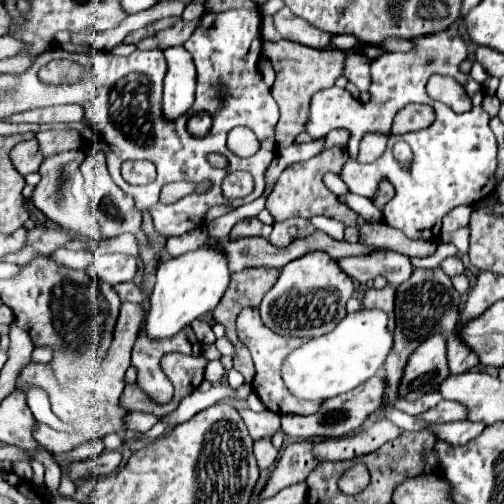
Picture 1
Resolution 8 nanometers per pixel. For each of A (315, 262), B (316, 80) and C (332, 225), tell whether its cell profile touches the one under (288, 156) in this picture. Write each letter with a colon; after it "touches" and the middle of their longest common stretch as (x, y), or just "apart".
A: apart
B: touches (286, 147)
C: apart

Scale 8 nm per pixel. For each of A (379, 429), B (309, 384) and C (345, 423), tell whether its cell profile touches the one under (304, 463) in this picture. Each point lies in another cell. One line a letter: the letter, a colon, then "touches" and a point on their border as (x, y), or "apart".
A: touches (313, 453)
B: apart
C: touches (301, 439)

